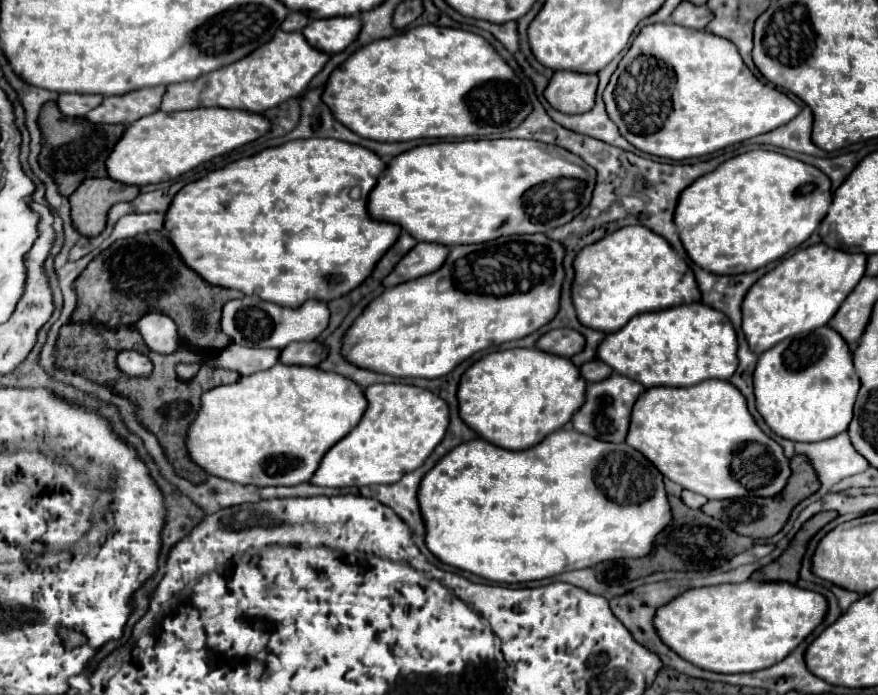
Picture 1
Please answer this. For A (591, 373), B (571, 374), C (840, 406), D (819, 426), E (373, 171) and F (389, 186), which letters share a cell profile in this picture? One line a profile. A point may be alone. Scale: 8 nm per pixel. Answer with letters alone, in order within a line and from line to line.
A
B
C D
E
F

